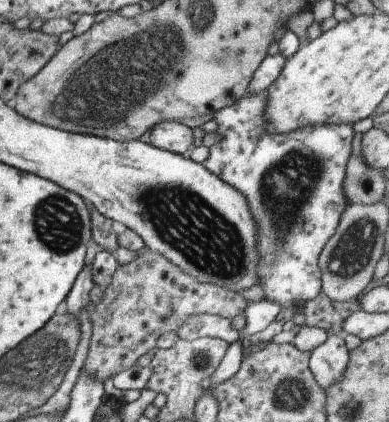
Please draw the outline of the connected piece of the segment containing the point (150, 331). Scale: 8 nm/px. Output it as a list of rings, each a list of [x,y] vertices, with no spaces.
[[[146,245],[135,252],[138,255],[136,259],[124,266],[117,265],[111,282],[102,290],[102,301],[94,306],[90,316],[90,342],[82,369],[87,376],[92,376],[102,383],[106,378],[112,379],[120,371],[135,365],[138,357],[155,347],[158,337],[166,332],[174,332],[187,317],[194,314],[212,314],[230,320],[235,315],[243,314],[244,307],[248,305],[248,300],[236,292],[194,280],[162,255],[149,250]]]

